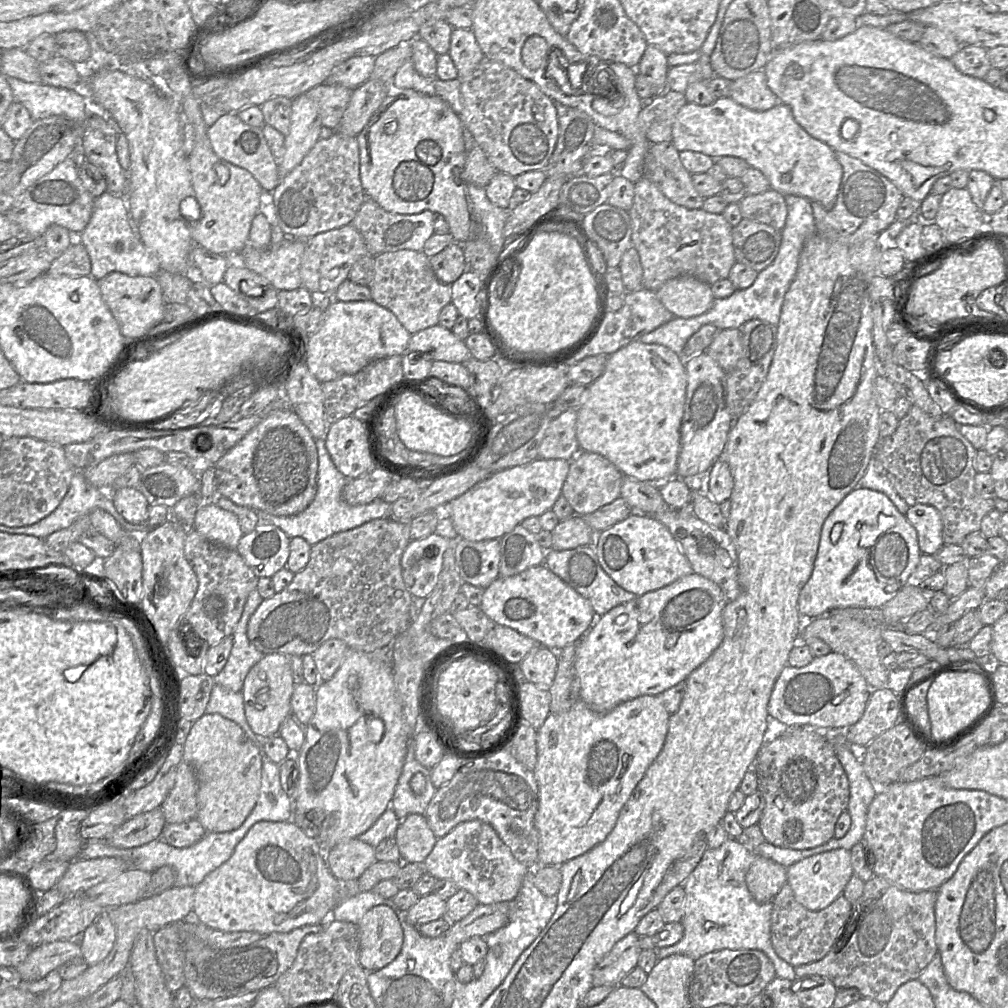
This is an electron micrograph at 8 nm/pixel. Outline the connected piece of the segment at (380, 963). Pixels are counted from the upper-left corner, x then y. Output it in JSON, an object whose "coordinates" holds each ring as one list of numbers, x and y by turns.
{"coordinates":[[387,905,369,909,359,925,359,964,367,971,382,969,400,953,403,929,398,916]]}

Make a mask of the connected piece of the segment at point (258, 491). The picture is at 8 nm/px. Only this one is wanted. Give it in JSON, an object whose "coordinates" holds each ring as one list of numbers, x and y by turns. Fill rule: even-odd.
{"coordinates":[[291,408,270,412,215,464,217,495,237,505,275,516,302,512,317,490,318,454,315,439]]}

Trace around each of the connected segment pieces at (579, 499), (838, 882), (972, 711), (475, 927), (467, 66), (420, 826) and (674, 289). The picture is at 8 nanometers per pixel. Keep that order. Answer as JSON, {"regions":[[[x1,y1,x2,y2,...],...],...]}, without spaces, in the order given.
{"regions":[[[580,451,570,460,562,495,572,506,575,515,587,515,620,497,624,474,600,454]],[[837,848,792,864,787,868,786,882,791,886,798,903,810,911,820,911,843,893,853,874,850,850]],[[947,672,940,675,932,682,927,694,929,724,935,742,952,740,978,717,987,704,988,693,978,673]],[[512,901,494,904,478,903,465,918,452,923,443,935,459,945,472,937,485,938,509,922]],[[453,28,448,54,457,68,457,78,470,75,486,60,472,29]],[[410,814,400,821,395,834,402,862,423,863,432,851,437,837,422,814]],[[687,275,666,281,655,293,666,309,678,318,701,315,715,300,711,285]]]}

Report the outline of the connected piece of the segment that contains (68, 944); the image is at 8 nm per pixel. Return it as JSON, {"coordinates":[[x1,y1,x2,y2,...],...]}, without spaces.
{"coordinates":[[60,940,33,947,16,969,23,981,35,982,73,958,82,958,80,944,75,940]]}

